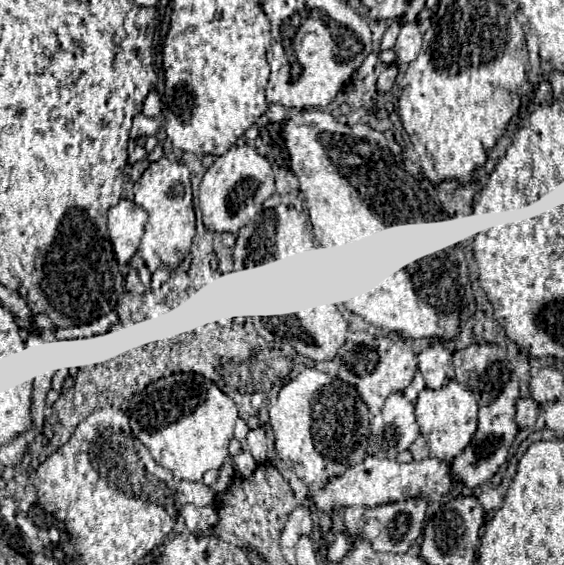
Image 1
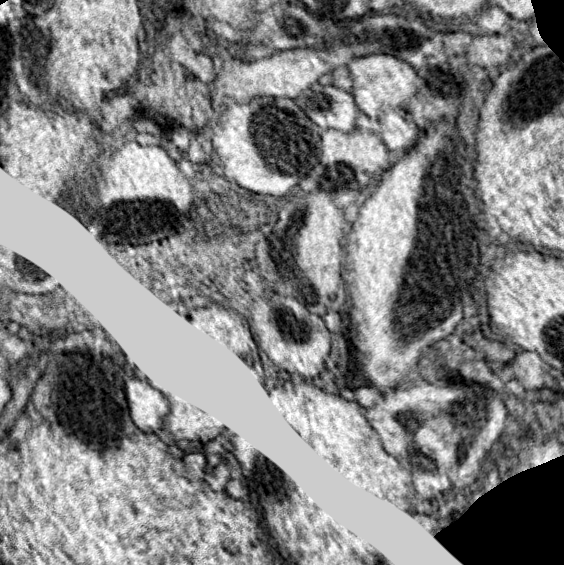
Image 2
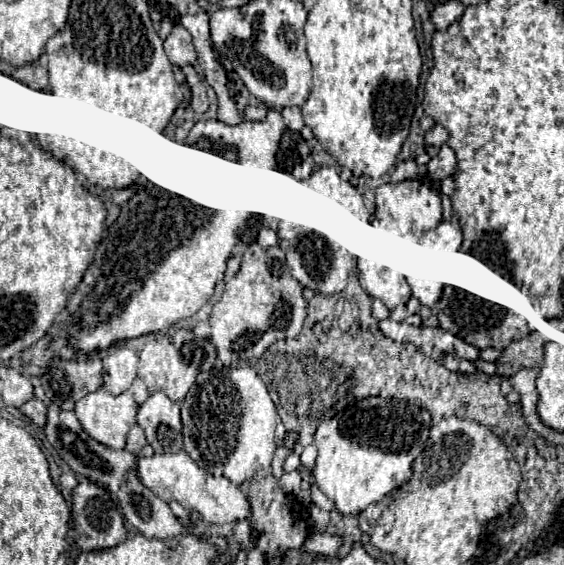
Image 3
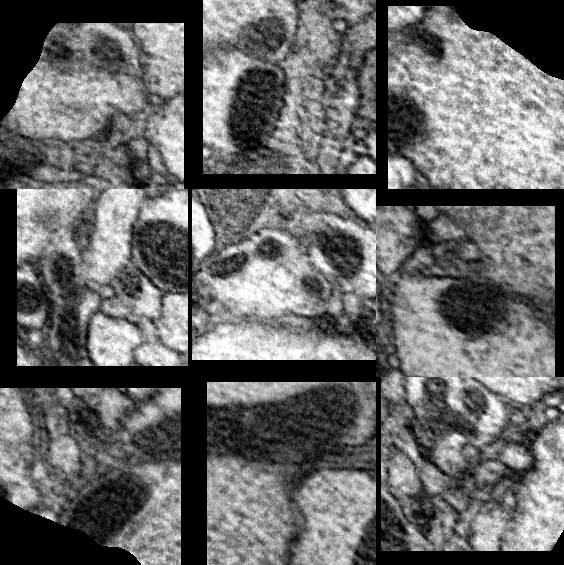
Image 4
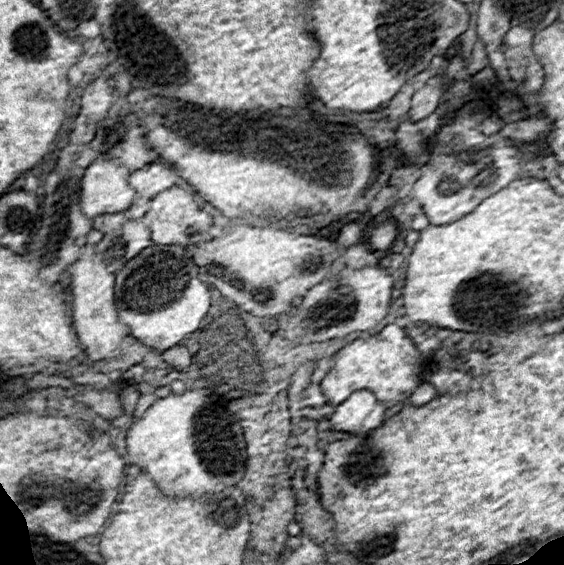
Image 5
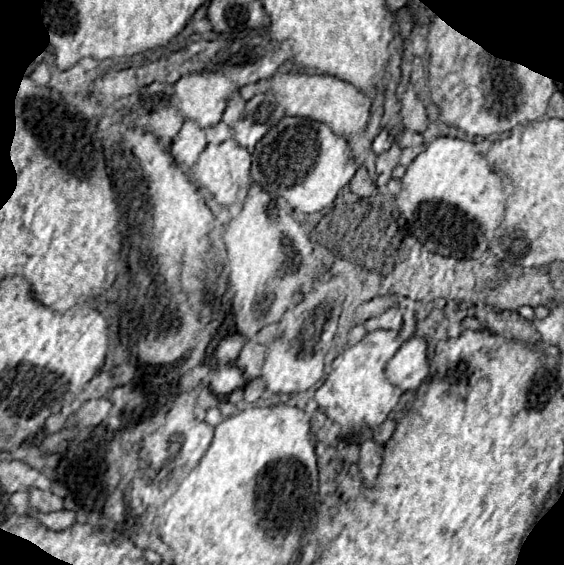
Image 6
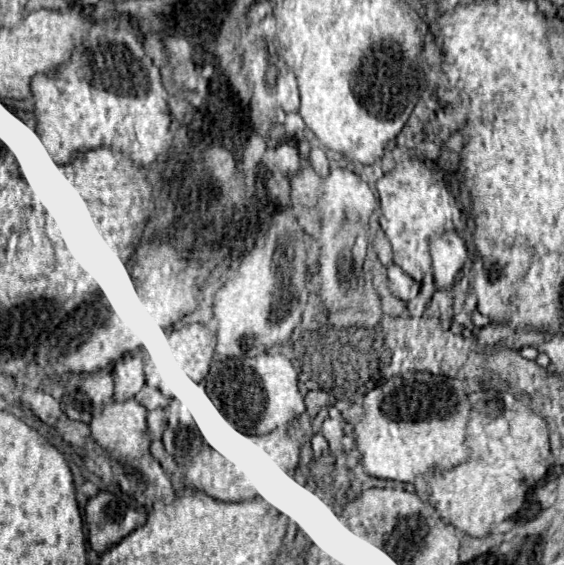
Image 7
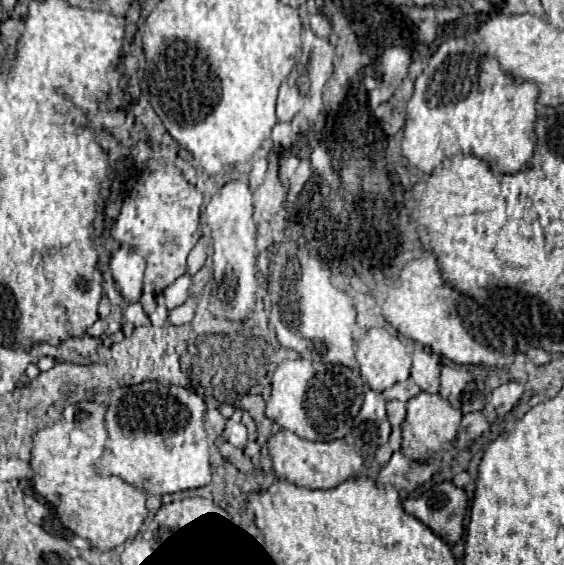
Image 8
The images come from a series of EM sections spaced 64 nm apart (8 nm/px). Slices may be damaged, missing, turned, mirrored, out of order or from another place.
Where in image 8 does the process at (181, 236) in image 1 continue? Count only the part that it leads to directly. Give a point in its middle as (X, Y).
(159, 217)

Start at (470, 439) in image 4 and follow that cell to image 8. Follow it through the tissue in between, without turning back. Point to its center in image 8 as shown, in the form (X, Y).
(300, 93)

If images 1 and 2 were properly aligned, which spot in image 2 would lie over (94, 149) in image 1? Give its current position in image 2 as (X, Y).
(162, 490)

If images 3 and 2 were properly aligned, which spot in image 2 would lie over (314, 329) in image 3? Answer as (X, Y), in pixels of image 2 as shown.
(247, 260)

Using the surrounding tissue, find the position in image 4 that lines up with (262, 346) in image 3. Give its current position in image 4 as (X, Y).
(238, 248)

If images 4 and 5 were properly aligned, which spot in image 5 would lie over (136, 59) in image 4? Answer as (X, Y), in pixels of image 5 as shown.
(108, 506)

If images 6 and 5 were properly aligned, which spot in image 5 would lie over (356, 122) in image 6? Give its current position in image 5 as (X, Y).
(117, 347)

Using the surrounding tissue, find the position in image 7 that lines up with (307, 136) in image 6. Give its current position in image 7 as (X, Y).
(248, 418)

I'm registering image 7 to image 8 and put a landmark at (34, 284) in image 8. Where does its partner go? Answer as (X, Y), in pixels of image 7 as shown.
(541, 273)

